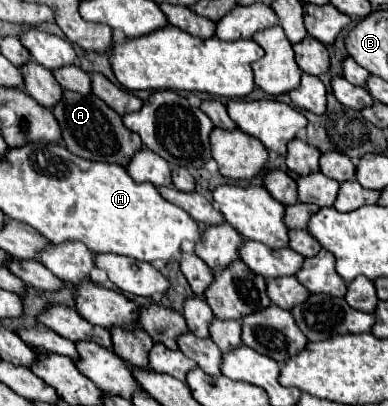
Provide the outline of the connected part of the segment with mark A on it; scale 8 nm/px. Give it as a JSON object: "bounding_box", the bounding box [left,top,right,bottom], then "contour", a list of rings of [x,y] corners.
{"bounding_box":[52,89,142,165],"contour":[[[64,89],[62,99],[52,107],[52,113],[62,129],[66,149],[70,149],[74,155],[80,155],[90,161],[128,165],[130,157],[138,149],[142,149],[142,139],[138,137],[138,133],[126,129],[122,125],[122,117],[92,93],[80,95]]]}

